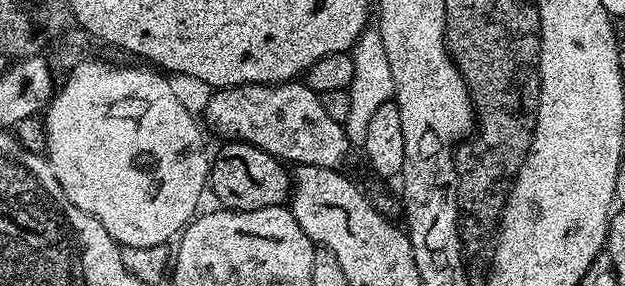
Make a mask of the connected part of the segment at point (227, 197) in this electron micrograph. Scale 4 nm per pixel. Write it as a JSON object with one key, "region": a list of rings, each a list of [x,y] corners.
{"region":[[[226,141],[223,149],[210,159],[209,192],[219,201],[222,209],[233,209],[236,213],[244,211],[260,211],[264,207],[285,206],[292,192],[292,173],[277,157],[268,155],[260,147],[249,145],[246,141]]]}

